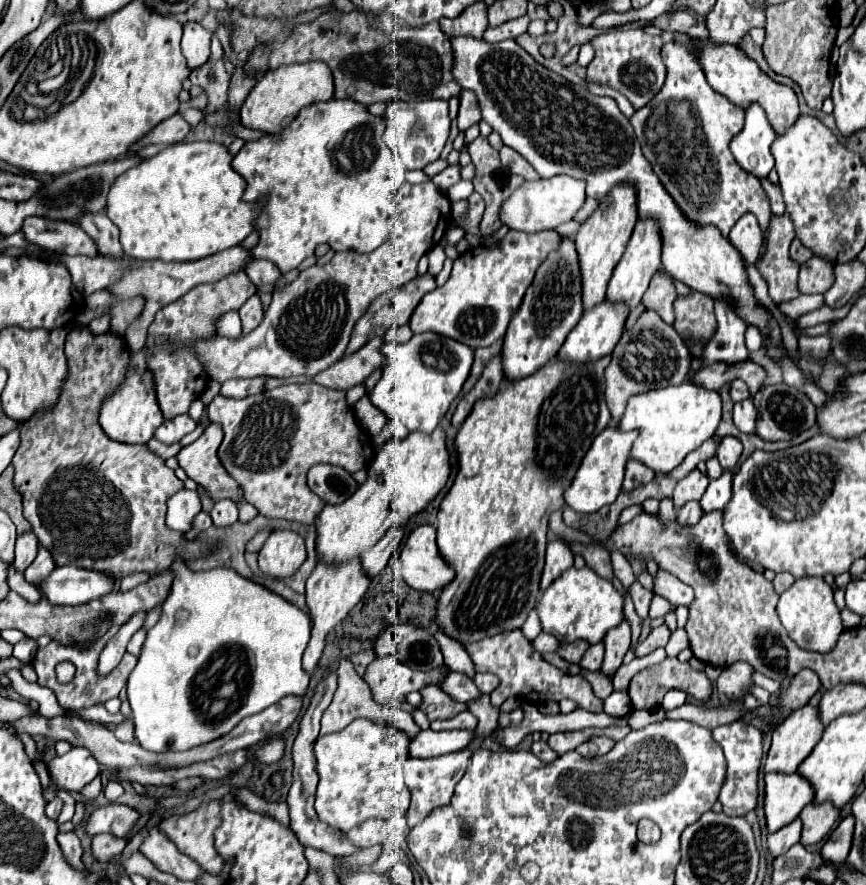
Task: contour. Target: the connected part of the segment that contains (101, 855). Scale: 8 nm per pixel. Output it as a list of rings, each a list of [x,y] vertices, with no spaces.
[[[101,834],[101,836],[95,836],[93,838],[93,844],[91,844],[91,850],[93,850],[93,856],[99,860],[99,862],[111,862],[113,856],[121,854],[123,848],[125,848],[125,840],[113,836],[113,834]]]

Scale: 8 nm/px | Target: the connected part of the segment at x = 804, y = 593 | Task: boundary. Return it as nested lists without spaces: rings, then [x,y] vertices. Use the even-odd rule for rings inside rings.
[[[803,576],[801,580],[795,580],[779,596],[777,614],[789,638],[793,638],[793,642],[805,650],[829,652],[835,646],[839,634],[843,632],[839,608],[833,602],[833,588],[823,578],[817,576]]]

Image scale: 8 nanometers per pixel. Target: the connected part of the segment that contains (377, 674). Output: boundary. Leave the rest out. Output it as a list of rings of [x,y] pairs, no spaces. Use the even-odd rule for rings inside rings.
[[[395,656],[375,658],[365,672],[365,682],[373,692],[373,700],[381,706],[391,706],[395,700],[405,702],[405,696],[413,690],[421,690],[429,684],[437,684],[441,676],[449,672],[449,666],[433,668],[429,672],[417,672],[407,664],[401,664]]]

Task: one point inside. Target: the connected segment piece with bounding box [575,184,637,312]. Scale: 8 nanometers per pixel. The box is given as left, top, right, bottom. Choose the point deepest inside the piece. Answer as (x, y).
(601, 240)

